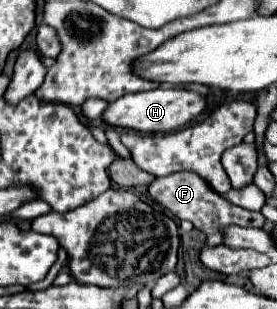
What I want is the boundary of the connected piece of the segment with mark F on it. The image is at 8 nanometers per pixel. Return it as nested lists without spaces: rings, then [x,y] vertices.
[[[179,171],[167,177],[159,177],[149,185],[149,195],[163,207],[167,207],[173,215],[179,219],[191,221],[197,229],[209,233],[215,233],[221,227],[227,225],[241,225],[241,227],[259,227],[259,211],[249,211],[243,207],[237,207],[229,201],[225,201],[219,193],[215,193],[199,175],[193,171]]]

